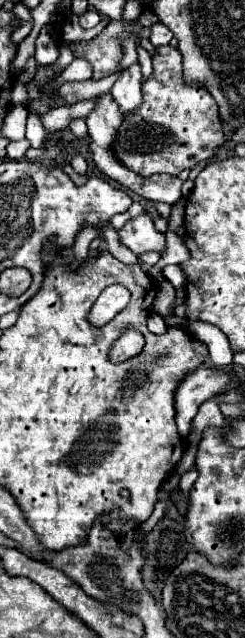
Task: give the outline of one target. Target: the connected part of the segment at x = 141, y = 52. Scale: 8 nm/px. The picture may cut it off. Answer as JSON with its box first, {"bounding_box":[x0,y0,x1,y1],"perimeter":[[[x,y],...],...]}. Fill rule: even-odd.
{"bounding_box":[136,45,152,79],"perimeter":[[[138,45],[136,51],[138,51],[138,63],[140,63],[140,67],[142,67],[142,75],[144,75],[144,79],[146,79],[146,77],[152,73],[152,59],[150,59],[150,53],[148,53],[142,45]]]}

